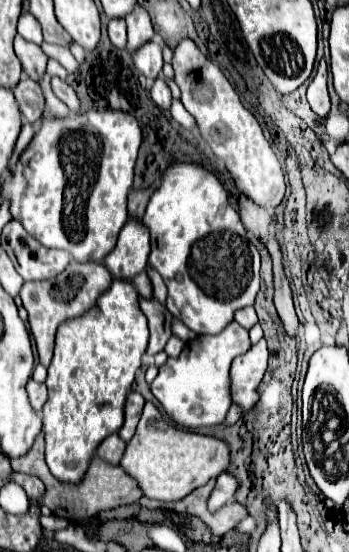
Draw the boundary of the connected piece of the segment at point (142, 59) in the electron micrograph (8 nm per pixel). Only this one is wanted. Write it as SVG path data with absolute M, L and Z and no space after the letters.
M157 40L145 42L135 50L133 54L135 68L145 74L145 78L157 78L163 68L163 56L161 56L161 44Z

